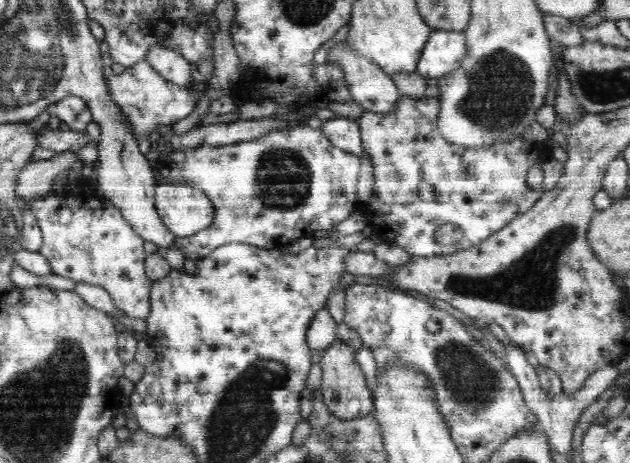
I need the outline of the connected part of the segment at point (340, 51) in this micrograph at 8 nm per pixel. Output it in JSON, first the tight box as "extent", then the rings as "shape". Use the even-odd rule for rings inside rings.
{"extent":[327,40,400,113],"shape":[[[347,40],[339,42],[327,56],[327,60],[335,62],[337,66],[341,66],[341,73],[345,83],[348,86],[353,100],[363,107],[364,111],[373,113],[386,113],[393,111],[393,107],[398,105],[400,92],[393,81],[392,76],[387,75],[376,63],[371,59],[367,59],[363,55],[357,55],[352,50],[351,44]]]}

